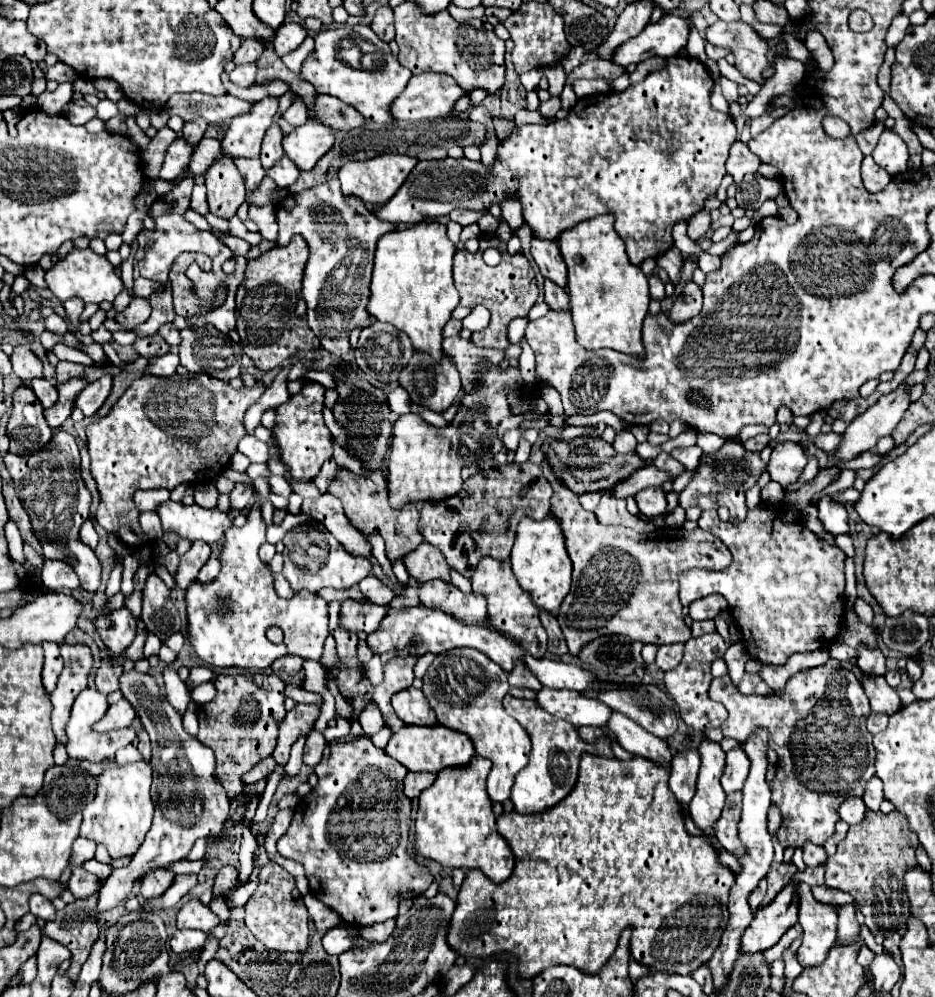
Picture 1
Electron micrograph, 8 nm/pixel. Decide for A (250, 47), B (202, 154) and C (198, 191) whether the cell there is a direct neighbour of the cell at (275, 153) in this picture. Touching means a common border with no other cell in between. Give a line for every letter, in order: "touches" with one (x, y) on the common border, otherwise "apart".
A: apart
B: apart
C: apart

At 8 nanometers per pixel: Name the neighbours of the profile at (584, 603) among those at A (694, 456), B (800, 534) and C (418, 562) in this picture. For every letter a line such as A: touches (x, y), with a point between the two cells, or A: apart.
A: apart
B: touches (705, 568)
C: apart

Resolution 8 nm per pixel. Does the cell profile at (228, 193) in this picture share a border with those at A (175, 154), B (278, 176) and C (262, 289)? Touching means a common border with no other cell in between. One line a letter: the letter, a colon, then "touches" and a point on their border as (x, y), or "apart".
A: apart
B: apart
C: apart

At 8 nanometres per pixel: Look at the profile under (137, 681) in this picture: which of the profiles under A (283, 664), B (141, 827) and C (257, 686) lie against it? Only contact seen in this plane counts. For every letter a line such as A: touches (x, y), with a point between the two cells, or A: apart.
A: apart
B: touches (154, 808)
C: touches (215, 767)

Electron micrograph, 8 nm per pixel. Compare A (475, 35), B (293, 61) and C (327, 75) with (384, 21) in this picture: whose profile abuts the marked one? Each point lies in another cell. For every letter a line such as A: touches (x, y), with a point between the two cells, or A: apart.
A: touches (394, 24)
B: apart
C: touches (377, 35)

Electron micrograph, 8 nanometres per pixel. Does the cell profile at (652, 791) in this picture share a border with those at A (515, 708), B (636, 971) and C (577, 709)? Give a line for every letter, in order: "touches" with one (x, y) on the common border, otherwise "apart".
A: touches (571, 789)
B: touches (642, 963)
C: apart

